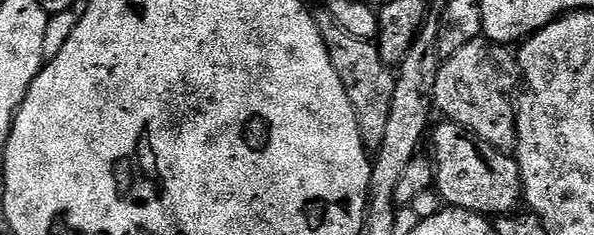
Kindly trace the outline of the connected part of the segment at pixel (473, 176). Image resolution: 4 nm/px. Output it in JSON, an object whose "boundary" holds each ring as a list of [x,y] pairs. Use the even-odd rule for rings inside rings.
{"boundary":[[[441,122],[436,128],[437,125],[431,132],[431,159],[433,183],[442,201],[448,207],[477,212],[486,218],[516,213],[523,200],[516,159],[508,151],[483,142],[474,132],[468,132],[460,124]]]}

